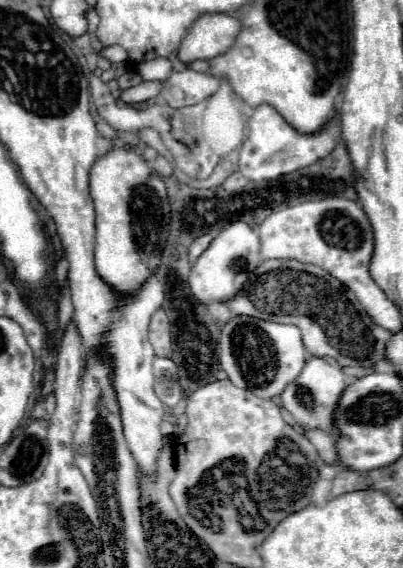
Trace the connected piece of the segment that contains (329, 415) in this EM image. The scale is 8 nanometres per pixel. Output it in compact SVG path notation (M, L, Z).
M308 357L304 371L300 373L298 379L294 379L286 387L280 399L284 409L288 409L294 415L296 423L302 429L320 429L332 439L338 439L342 433L336 427L336 411L338 411L338 401L342 399L342 393L346 391L346 385L348 385L348 379L340 367L328 365L320 357Z

